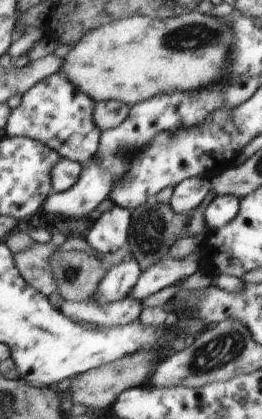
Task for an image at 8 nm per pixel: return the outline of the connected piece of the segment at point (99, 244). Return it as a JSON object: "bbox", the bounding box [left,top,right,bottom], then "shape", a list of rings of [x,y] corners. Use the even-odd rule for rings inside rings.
{"bbox":[86,204,132,255],"shape":[[[116,204],[111,210],[97,215],[87,232],[86,243],[100,255],[118,251],[128,241],[132,219],[132,211]]]}

